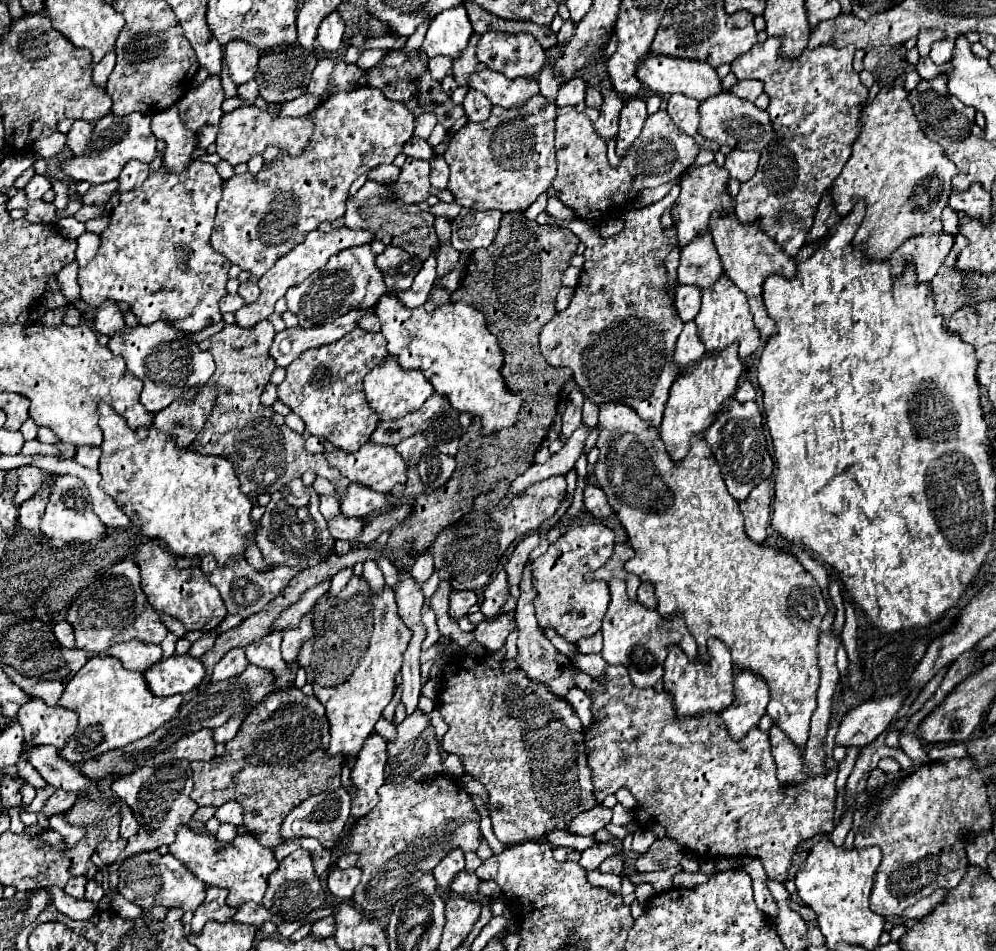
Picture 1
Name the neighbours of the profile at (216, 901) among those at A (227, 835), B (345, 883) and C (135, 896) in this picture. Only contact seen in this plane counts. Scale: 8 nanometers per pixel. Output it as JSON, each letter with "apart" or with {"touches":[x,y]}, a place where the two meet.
{"A":"apart","B":"apart","C":{"touches":[203,900]}}

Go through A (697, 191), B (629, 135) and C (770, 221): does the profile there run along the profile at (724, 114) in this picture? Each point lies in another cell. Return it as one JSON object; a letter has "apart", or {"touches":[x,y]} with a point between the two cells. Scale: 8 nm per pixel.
{"A":"apart","B":"apart","C":{"touches":[772,130]}}

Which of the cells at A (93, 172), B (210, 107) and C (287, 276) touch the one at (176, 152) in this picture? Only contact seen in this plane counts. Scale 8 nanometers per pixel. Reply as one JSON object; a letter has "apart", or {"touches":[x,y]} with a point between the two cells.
{"A":{"touches":[151,130]},"B":{"touches":[183,122]},"C":"apart"}

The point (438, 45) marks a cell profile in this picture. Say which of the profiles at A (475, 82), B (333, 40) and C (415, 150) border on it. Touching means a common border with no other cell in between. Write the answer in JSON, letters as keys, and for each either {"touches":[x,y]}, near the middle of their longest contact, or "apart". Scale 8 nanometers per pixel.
{"A":"apart","B":"apart","C":"apart"}

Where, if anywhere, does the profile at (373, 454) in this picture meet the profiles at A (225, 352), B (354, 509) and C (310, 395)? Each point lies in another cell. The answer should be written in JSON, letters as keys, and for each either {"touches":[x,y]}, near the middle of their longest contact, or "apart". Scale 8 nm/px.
{"A":{"touches":[331,465]},"B":{"touches":[367,487]},"C":{"touches":[353,451]}}

